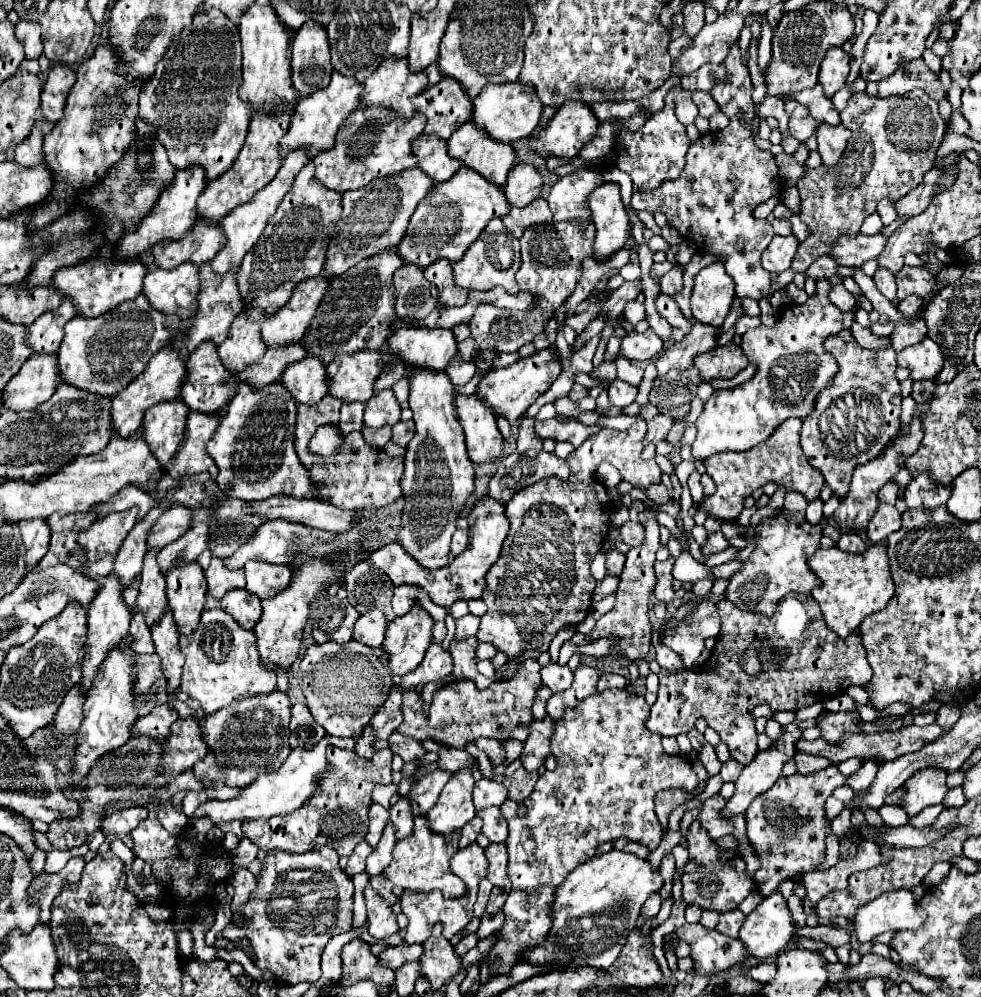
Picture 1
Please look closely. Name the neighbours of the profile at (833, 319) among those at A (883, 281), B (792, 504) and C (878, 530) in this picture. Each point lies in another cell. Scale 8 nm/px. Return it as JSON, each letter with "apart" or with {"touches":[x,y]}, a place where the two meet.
{"A":"apart","B":"apart","C":"apart"}

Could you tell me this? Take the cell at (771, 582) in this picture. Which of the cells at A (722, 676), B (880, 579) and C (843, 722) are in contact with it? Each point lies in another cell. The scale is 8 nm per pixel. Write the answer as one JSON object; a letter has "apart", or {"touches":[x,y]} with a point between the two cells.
{"A":{"touches":[762,614]},"B":{"touches":[813,571]},"C":"apart"}

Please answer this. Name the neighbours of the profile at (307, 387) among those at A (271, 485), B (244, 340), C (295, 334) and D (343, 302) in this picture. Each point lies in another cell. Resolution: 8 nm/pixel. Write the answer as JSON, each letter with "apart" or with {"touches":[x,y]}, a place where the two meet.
{"A":{"touches":[288,391]},"B":"apart","C":"apart","D":{"touches":[317,360]}}

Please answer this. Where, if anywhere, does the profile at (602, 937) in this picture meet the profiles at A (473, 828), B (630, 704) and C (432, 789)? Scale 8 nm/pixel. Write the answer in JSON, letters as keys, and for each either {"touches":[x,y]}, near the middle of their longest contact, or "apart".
{"A":"apart","B":{"touches":[552,907]},"C":"apart"}

